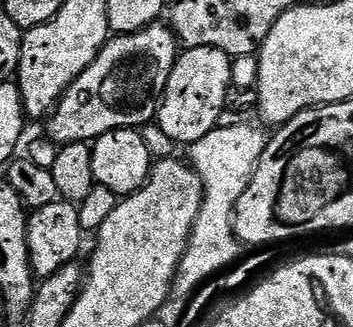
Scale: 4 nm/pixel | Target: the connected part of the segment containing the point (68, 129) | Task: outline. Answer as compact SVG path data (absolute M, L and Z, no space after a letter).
M136 39L129 40L128 49L120 41L109 40L91 65L65 89L54 115L47 118L46 133L53 141L92 143L115 129L143 127L157 116L158 102L164 96L176 57L168 49L140 49Z

